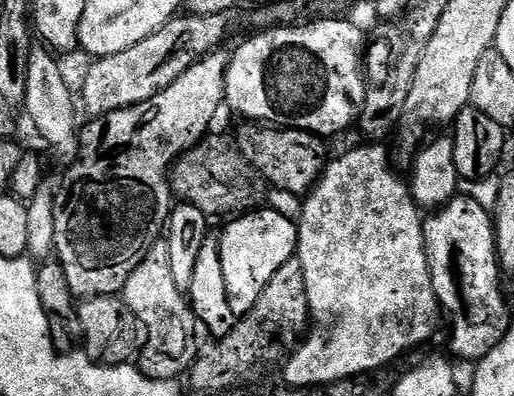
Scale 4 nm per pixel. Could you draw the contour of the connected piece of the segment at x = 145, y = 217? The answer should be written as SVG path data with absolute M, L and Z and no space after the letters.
M214 51L190 66L186 74L170 82L166 90L154 94L154 98L108 116L89 119L83 125L80 149L65 171L68 173L64 176L64 189L54 196L52 225L56 243L54 252L59 264L64 268L70 284L79 291L81 288L85 297L123 293L130 274L134 274L142 258L146 258L148 251L161 239L174 207L170 166L209 135L208 127L215 122L220 104L222 108L225 103L224 87L229 59L227 51Z

